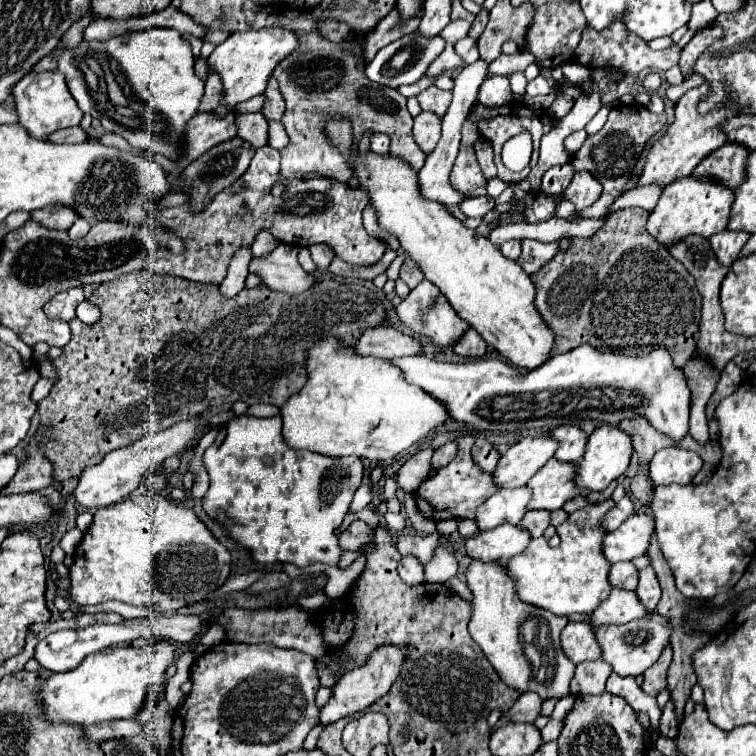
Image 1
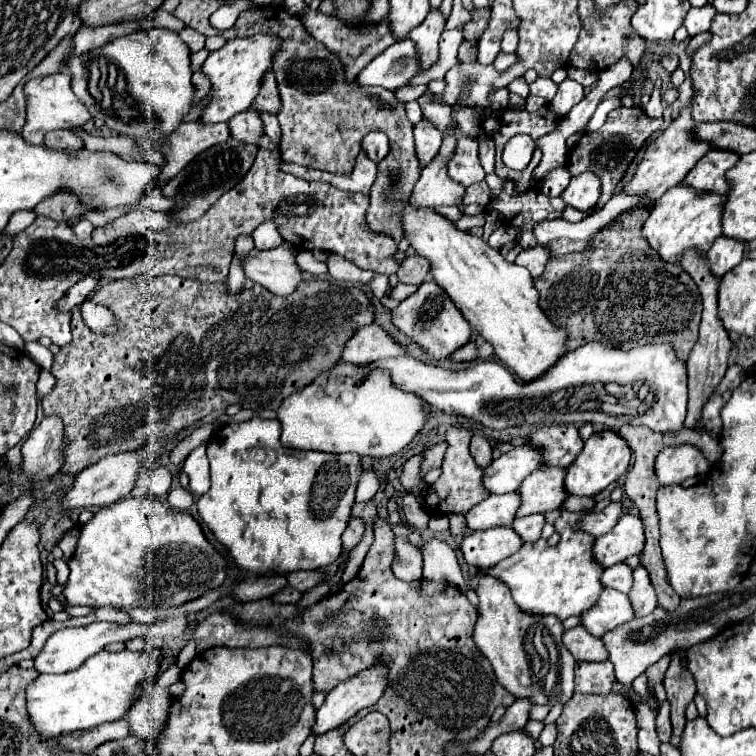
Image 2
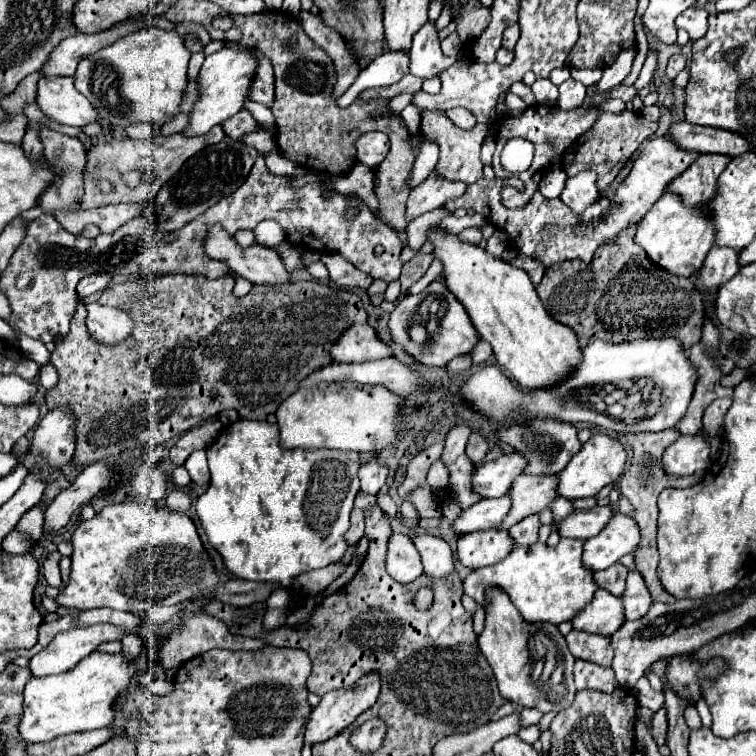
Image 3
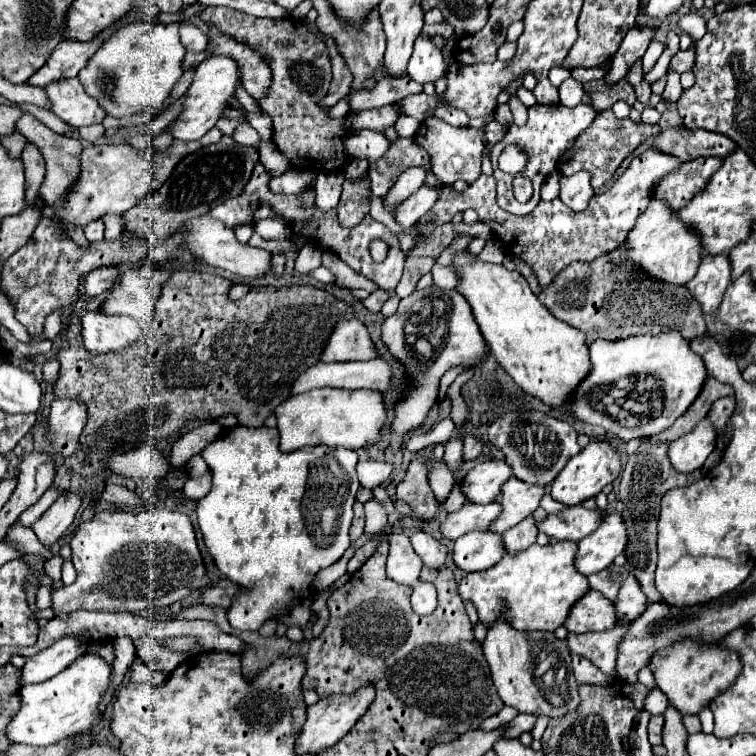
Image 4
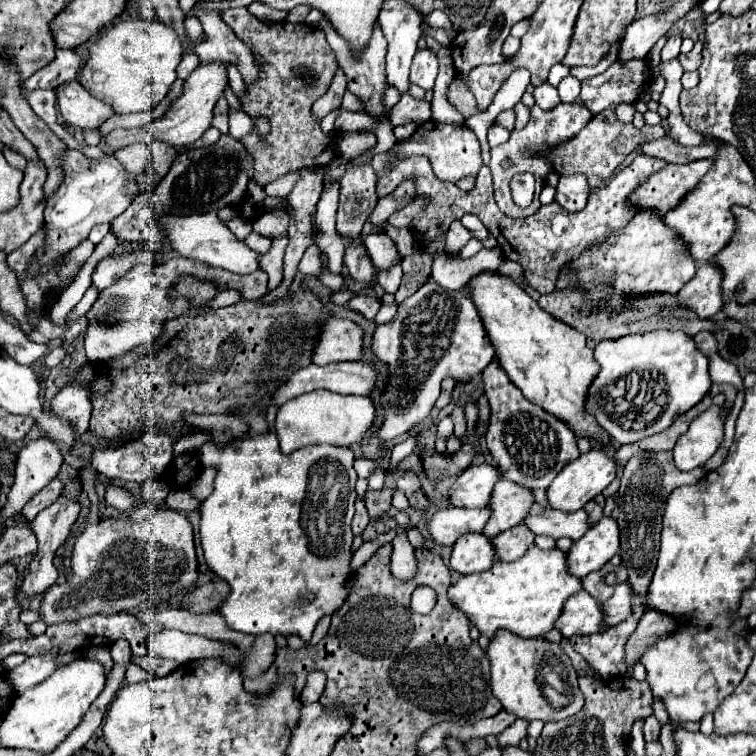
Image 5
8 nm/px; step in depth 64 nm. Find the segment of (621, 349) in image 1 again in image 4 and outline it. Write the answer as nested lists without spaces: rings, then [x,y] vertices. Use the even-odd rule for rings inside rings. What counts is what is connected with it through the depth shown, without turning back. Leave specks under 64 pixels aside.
[[[608,254],[592,262],[568,264],[564,272],[556,274],[556,280],[552,280],[548,288],[542,288],[538,298],[554,318],[582,330],[586,334],[586,346],[596,338],[624,340],[628,336],[660,334],[664,330],[678,330],[688,342],[706,334],[700,304],[696,304],[696,298],[686,286],[660,284],[660,280],[636,276],[632,268],[612,268]]]

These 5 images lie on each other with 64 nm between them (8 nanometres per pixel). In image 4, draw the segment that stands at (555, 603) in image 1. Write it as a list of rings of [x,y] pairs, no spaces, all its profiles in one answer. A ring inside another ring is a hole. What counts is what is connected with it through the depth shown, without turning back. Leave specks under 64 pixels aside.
[[[546,494],[546,496],[542,498],[540,506],[542,506],[542,508],[548,512],[548,514],[552,514],[552,512],[562,512],[564,508],[568,508],[566,504],[560,504],[558,500],[552,500],[552,496],[550,496],[550,494]],[[558,542],[552,546],[532,544],[520,552],[520,556],[506,554],[488,570],[466,574],[458,594],[462,600],[476,604],[478,616],[486,626],[490,626],[500,614],[506,614],[518,630],[556,630],[568,618],[572,604],[576,604],[576,600],[590,590],[588,578],[576,572],[574,566],[576,548],[576,542]],[[502,602],[506,602],[506,610]]]

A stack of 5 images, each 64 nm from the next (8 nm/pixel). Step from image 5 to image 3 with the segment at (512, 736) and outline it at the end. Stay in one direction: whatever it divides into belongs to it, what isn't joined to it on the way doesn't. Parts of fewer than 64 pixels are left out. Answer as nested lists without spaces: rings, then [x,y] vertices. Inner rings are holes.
[[[522,708],[522,712],[520,712],[520,718],[522,718],[522,726],[530,726],[530,724],[538,724],[542,716],[544,716],[544,714],[536,712],[536,708]]]

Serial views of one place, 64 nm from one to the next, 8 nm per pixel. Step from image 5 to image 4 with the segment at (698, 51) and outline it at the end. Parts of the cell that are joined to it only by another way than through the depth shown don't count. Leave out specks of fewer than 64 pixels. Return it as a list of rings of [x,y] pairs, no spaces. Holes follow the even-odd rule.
[[[680,50],[672,60],[670,60],[670,66],[668,66],[668,72],[686,72],[694,66],[694,50]]]

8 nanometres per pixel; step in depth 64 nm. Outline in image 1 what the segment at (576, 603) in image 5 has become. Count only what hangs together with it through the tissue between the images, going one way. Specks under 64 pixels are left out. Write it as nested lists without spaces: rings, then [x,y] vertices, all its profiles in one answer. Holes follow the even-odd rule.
[[[614,588],[608,596],[608,600],[604,604],[600,604],[594,612],[592,612],[592,628],[598,628],[602,624],[628,624],[632,620],[638,620],[638,618],[644,618],[648,614],[654,614],[654,612],[648,612],[648,608],[644,608],[640,604],[640,598],[636,596],[636,592],[624,592],[620,588]]]

